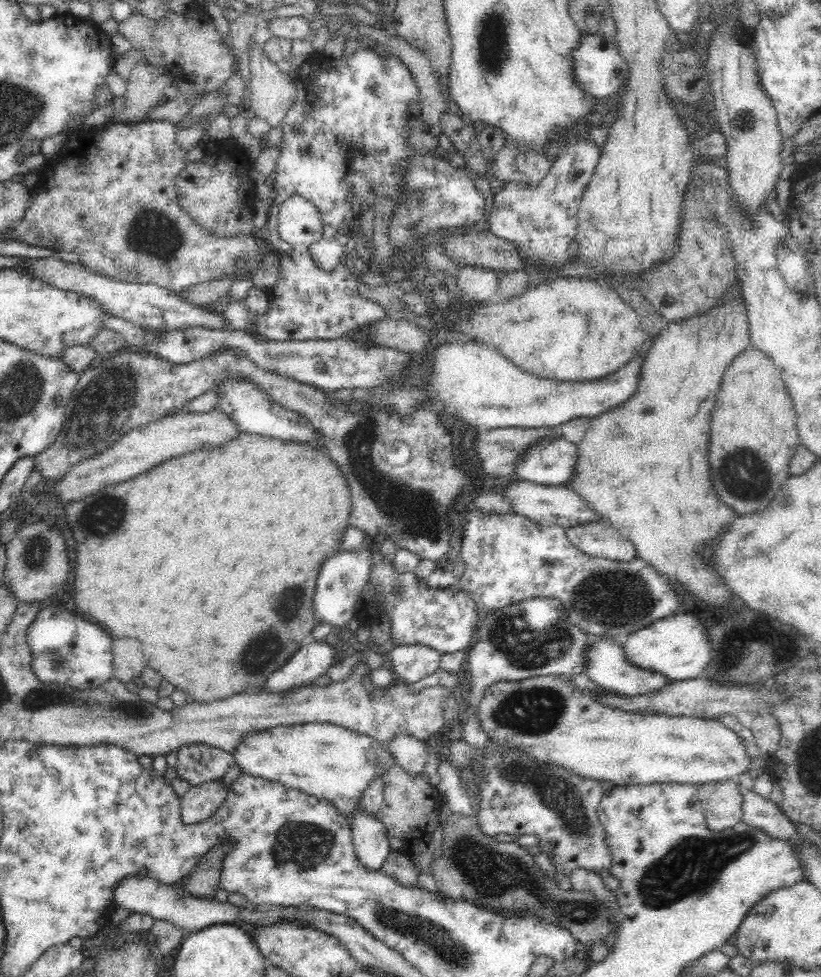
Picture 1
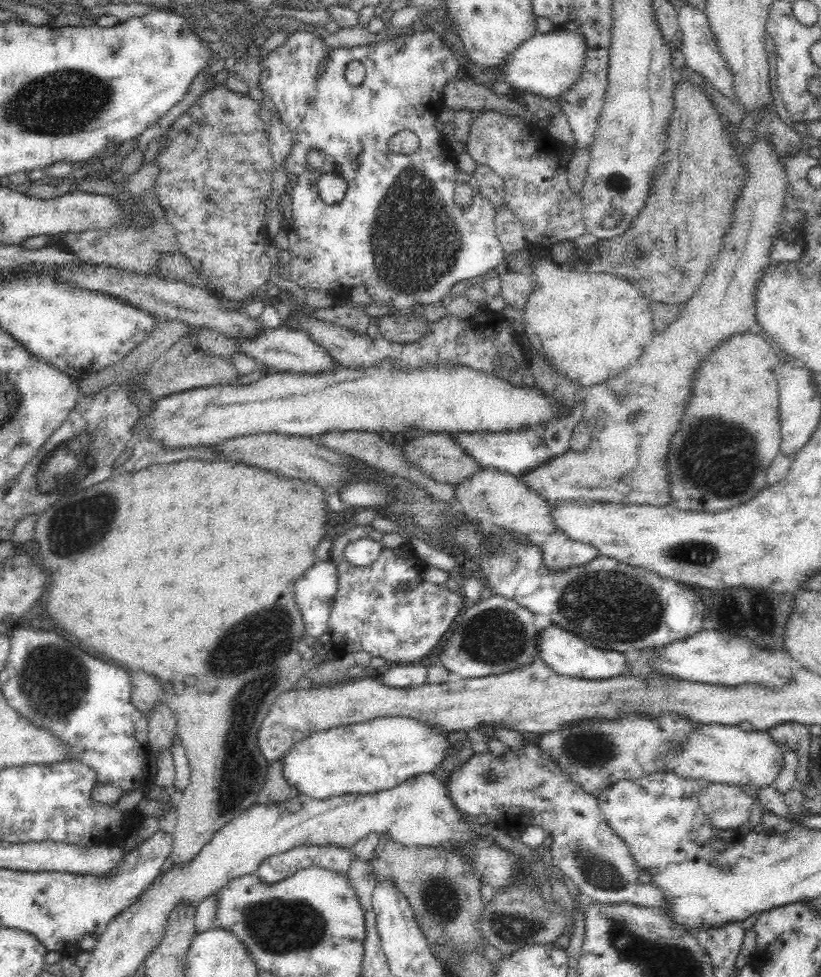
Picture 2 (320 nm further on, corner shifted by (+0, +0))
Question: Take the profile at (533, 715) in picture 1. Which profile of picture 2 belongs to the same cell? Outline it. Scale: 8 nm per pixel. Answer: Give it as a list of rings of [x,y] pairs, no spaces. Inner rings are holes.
[[[710,724],[699,726],[683,744],[679,753],[670,751],[665,766],[686,779],[696,779],[702,784],[721,783],[750,785],[757,789],[770,787],[778,780],[784,764],[784,752],[772,740],[768,731],[743,731],[738,725]]]

